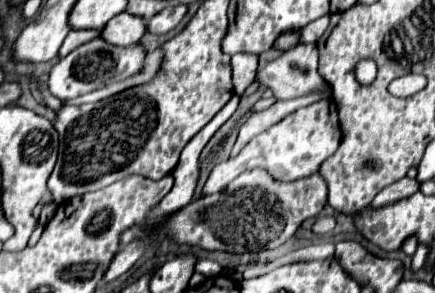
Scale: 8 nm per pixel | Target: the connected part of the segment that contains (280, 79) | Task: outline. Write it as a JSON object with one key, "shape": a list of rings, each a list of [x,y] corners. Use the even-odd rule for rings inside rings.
{"shape":[[[300,44],[268,62],[256,76],[256,82],[270,88],[278,100],[304,96],[316,88],[324,88],[324,78],[316,70],[316,44]]]}

